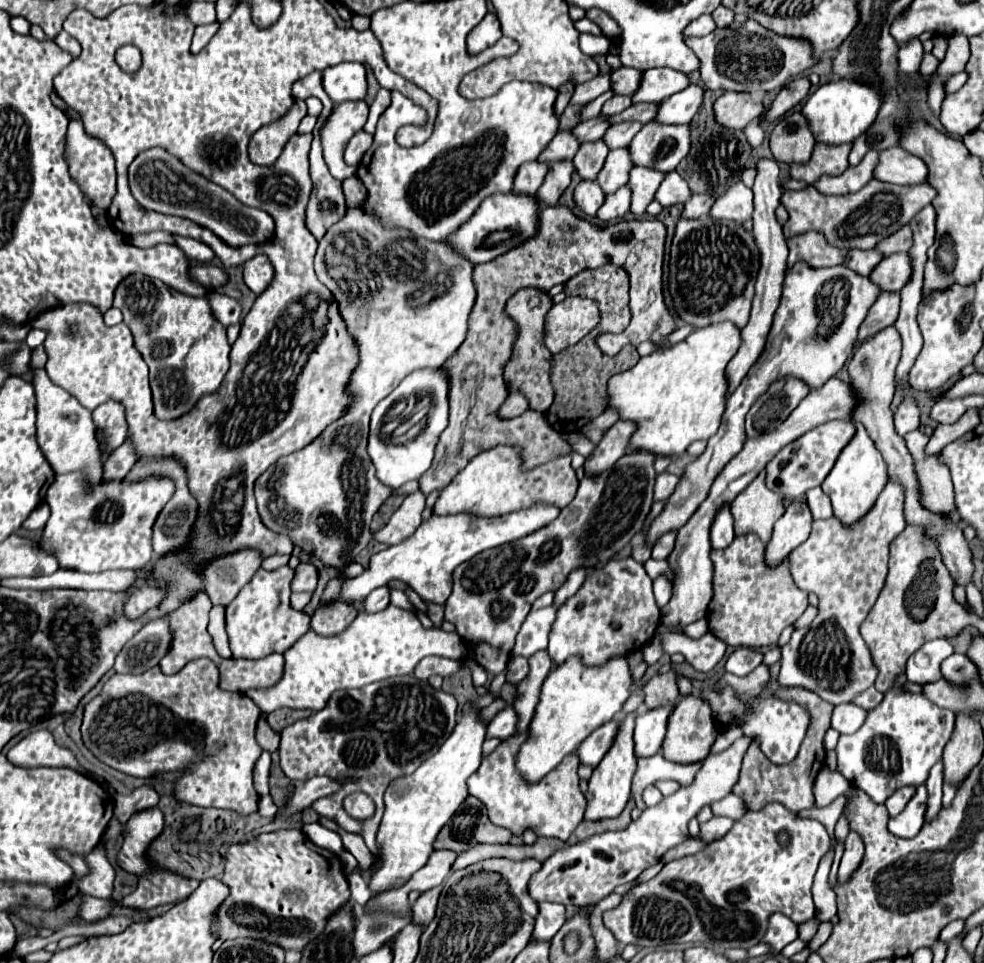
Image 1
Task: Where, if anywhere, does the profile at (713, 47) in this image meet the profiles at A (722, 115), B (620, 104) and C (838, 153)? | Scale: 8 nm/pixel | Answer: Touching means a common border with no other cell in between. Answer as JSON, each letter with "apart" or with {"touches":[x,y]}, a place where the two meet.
{"A":{"touches":[738,91]},"B":"apart","C":"apart"}

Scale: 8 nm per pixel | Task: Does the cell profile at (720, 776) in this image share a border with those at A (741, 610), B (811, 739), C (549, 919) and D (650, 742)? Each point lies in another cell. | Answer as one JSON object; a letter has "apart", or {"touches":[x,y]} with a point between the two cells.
{"A":"apart","B":{"touches":[740,766]},"C":{"touches":[553,902]},"D":"apart"}

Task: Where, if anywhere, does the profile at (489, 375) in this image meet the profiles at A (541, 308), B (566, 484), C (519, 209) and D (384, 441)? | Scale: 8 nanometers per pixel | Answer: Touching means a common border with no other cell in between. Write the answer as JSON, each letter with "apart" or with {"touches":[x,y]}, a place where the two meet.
{"A":{"touches":[515,329]},"B":{"touches":[520,458]},"C":{"touches":[516,245]},"D":{"touches":[445,426]}}

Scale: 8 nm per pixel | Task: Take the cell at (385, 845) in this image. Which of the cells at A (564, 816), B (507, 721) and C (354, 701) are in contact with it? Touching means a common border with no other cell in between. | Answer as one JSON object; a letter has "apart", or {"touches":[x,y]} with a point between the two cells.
{"A":{"touches":[470,775]},"B":{"touches":[486,730]},"C":{"touches":[406,775]}}

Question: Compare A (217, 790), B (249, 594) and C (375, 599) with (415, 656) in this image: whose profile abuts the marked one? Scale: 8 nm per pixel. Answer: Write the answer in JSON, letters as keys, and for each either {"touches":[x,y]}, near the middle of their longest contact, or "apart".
{"A":{"touches":[253,703]},"B":{"touches":[297,640]},"C":{"touches":[374,612]}}

